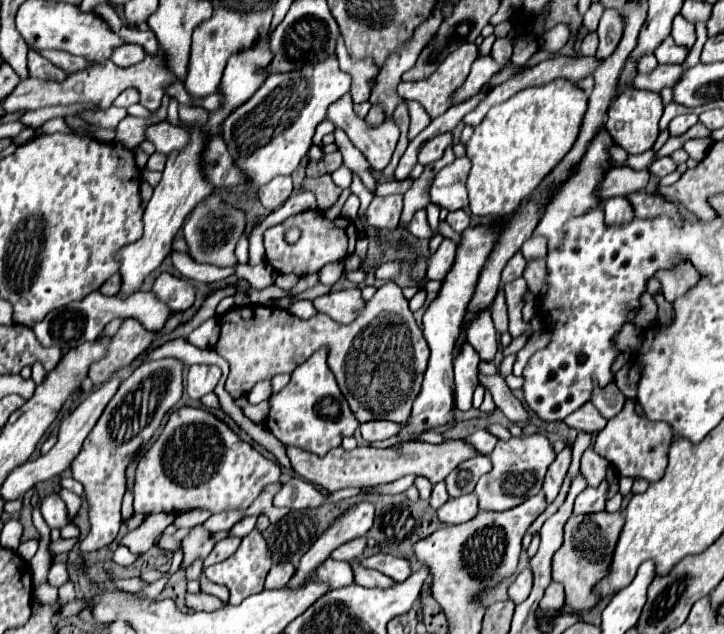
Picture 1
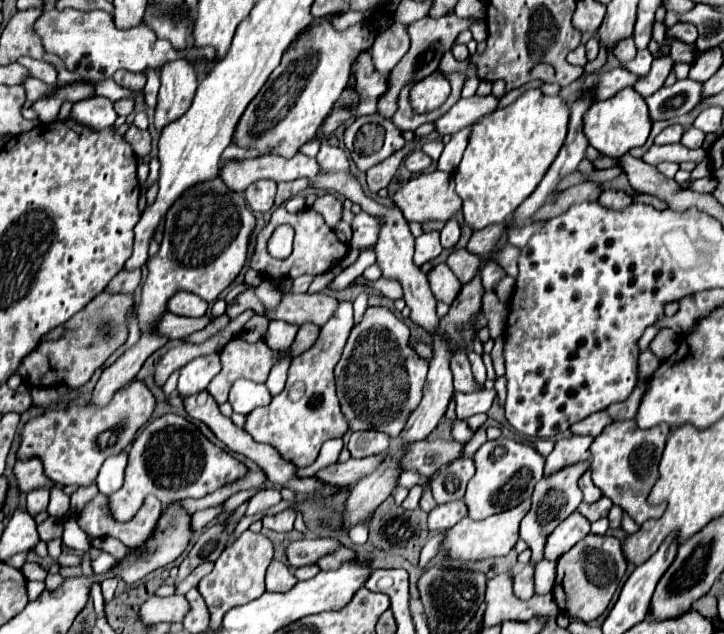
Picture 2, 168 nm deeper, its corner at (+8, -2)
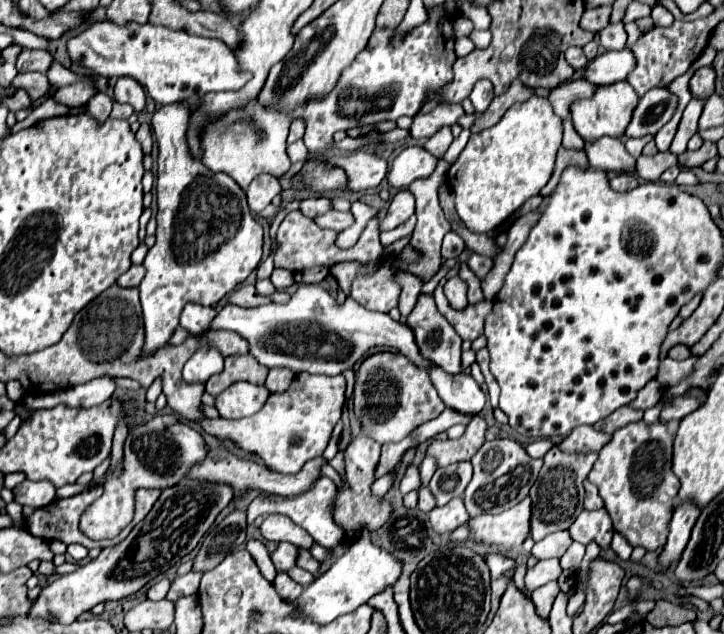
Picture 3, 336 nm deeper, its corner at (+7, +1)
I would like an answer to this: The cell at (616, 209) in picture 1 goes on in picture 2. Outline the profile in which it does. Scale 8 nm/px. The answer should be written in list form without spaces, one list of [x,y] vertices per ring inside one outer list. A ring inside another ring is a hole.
[[[607,189],[607,191],[601,193],[599,203],[601,203],[603,207],[607,207],[607,209],[621,211],[621,209],[625,209],[625,207],[629,207],[629,205],[633,203],[633,197],[627,195],[625,191],[611,191],[611,189]]]

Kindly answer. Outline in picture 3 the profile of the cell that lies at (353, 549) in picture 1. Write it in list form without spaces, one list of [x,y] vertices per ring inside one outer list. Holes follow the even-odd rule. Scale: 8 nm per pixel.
[[[280,542],[278,548],[270,554],[270,560],[274,562],[276,570],[286,572],[296,564],[296,554],[298,554],[296,546],[292,546],[290,542]]]

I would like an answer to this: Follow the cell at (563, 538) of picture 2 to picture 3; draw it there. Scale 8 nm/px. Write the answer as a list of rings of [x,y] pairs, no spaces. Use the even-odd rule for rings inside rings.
[[[554,532],[554,534],[548,534],[546,538],[542,538],[540,542],[534,544],[532,556],[536,556],[538,560],[560,558],[568,550],[570,544],[572,544],[572,540],[568,538],[568,532]]]

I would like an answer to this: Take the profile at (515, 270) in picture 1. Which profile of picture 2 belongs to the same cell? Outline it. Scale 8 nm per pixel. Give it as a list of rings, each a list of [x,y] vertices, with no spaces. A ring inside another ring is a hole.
[[[489,261],[489,263],[483,267],[483,271],[481,271],[481,281],[483,281],[485,291],[493,291],[493,287],[495,287],[505,275],[507,275],[507,273],[505,273],[505,269],[503,269],[499,263]]]

